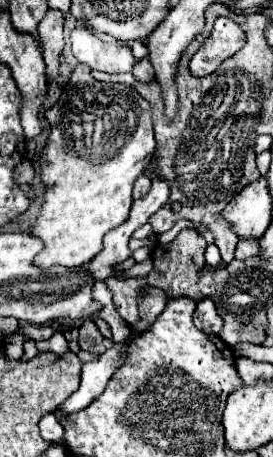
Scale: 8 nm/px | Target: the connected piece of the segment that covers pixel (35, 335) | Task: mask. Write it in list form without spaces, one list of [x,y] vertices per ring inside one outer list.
[[[23,326],[21,332],[31,340],[47,340],[53,336],[55,330],[51,326]]]

